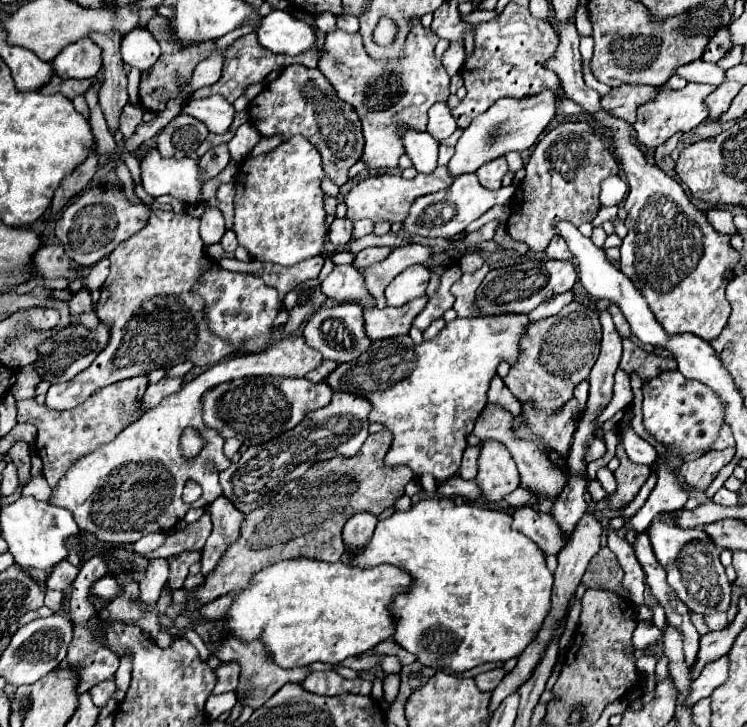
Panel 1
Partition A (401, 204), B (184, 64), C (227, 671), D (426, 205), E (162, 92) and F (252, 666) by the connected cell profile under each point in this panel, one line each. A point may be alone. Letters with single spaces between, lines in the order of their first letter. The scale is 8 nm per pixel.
A
B E
C
D
F

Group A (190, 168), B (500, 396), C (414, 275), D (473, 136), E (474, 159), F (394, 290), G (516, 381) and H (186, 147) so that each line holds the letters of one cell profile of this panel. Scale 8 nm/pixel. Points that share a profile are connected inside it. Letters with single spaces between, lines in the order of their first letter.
A
B
C F
D E
G
H

